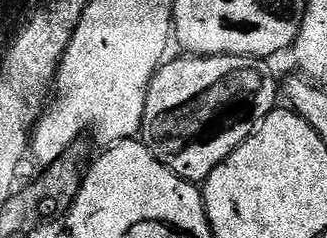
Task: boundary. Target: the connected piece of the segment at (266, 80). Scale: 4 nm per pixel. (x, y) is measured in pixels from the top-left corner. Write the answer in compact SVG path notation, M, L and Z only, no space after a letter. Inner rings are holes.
M181 55L178 61L166 60L151 79L147 103L141 120L139 140L175 175L185 181L203 183L209 173L243 144L261 120L279 105L279 81L255 57L195 57Z

